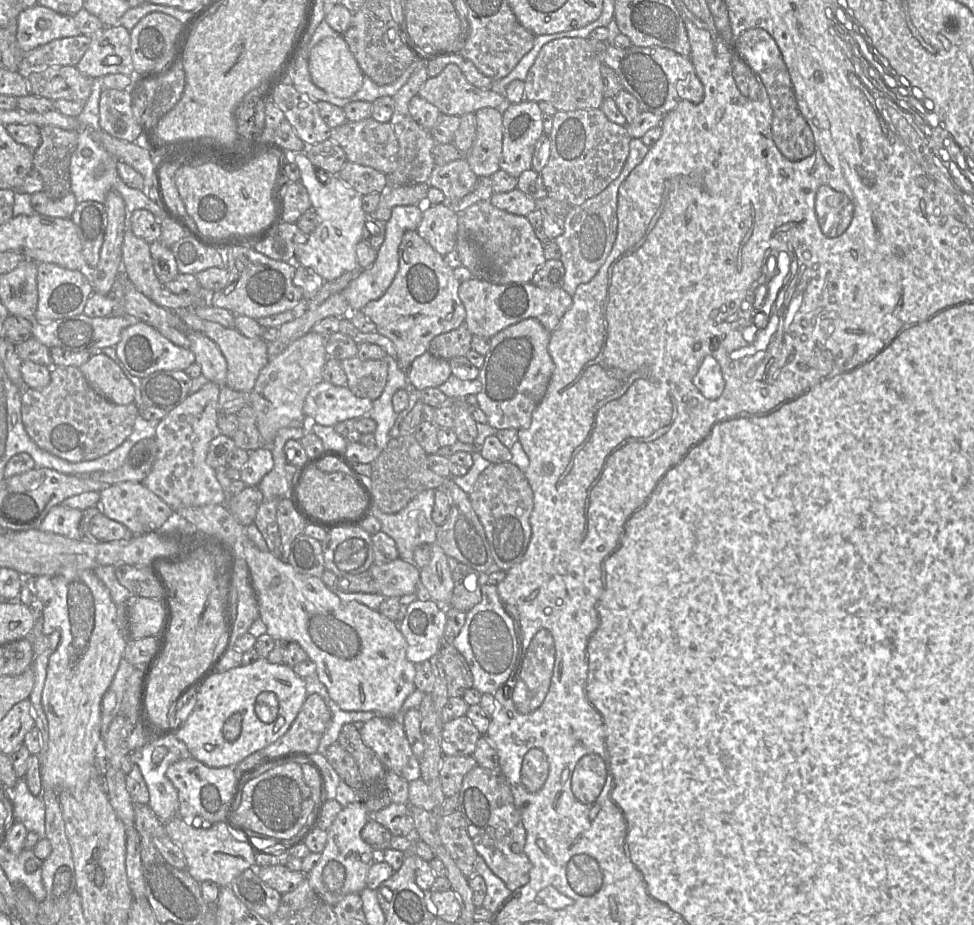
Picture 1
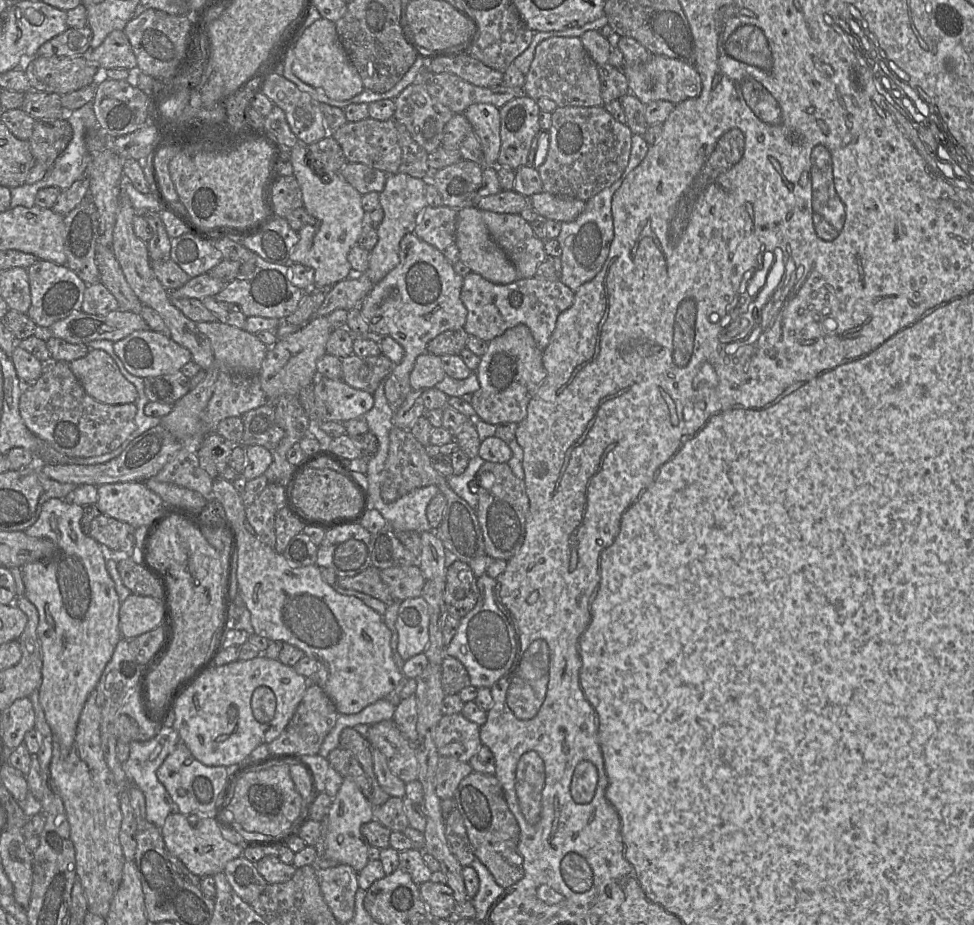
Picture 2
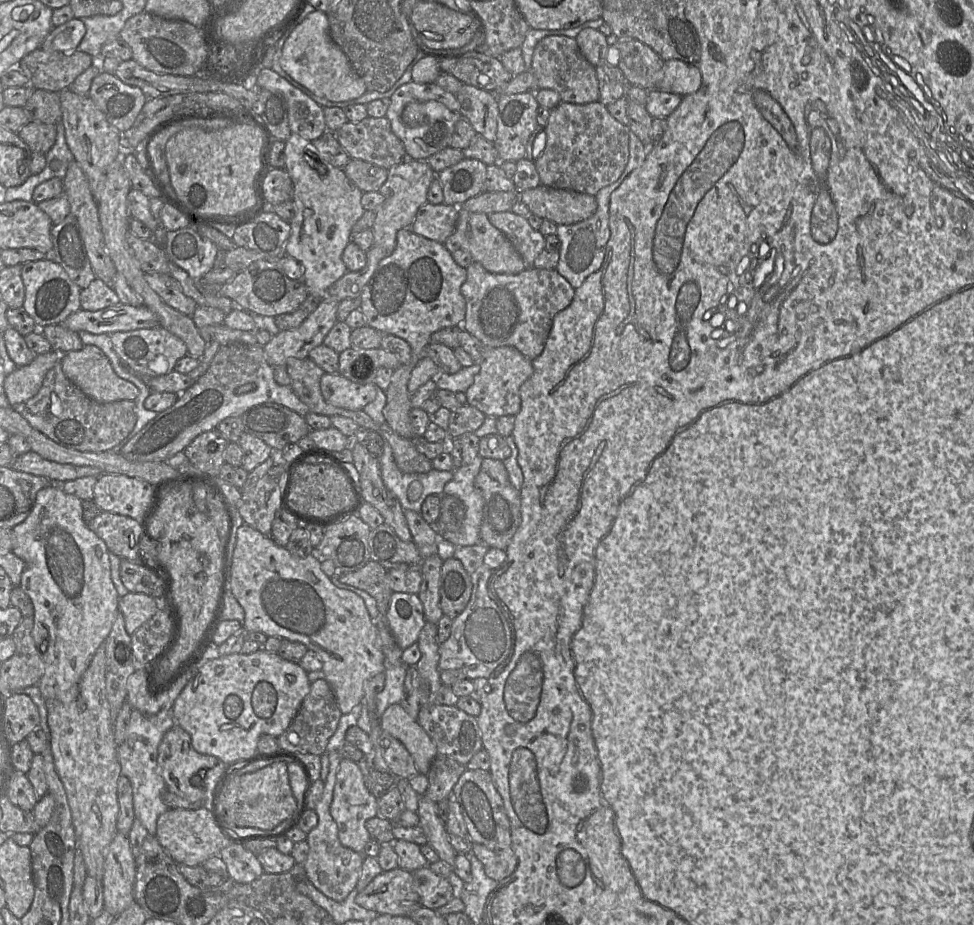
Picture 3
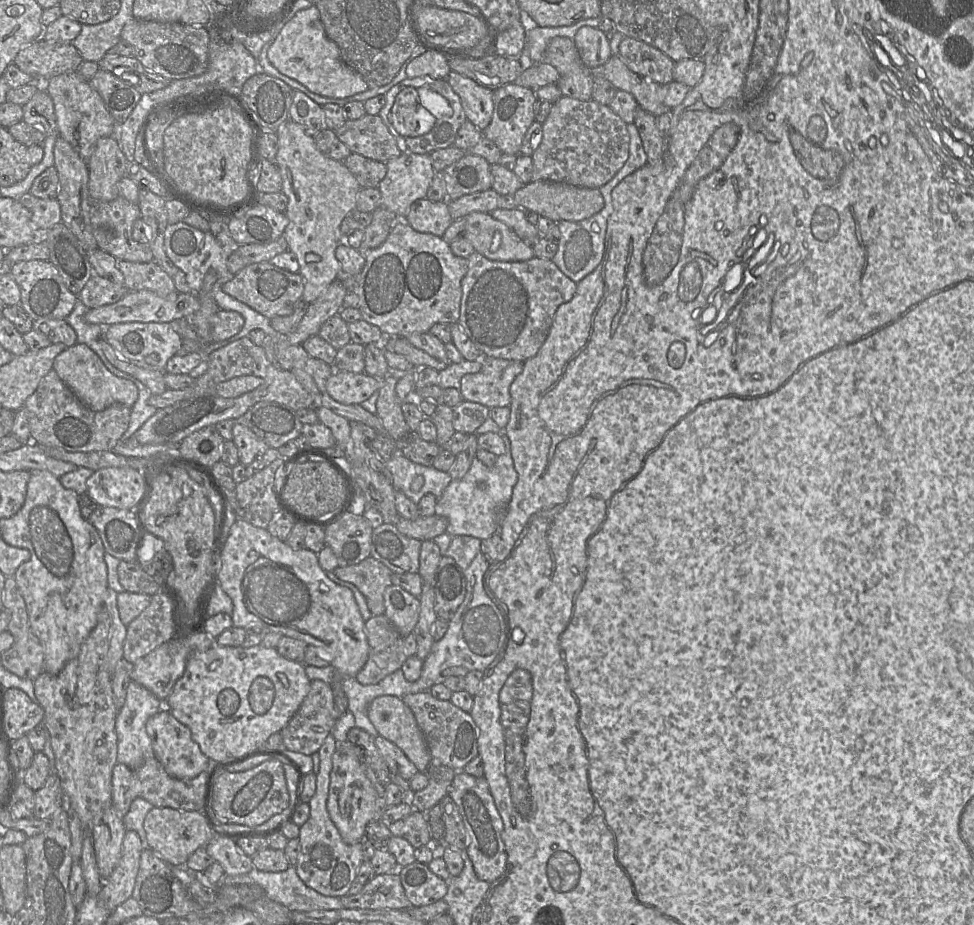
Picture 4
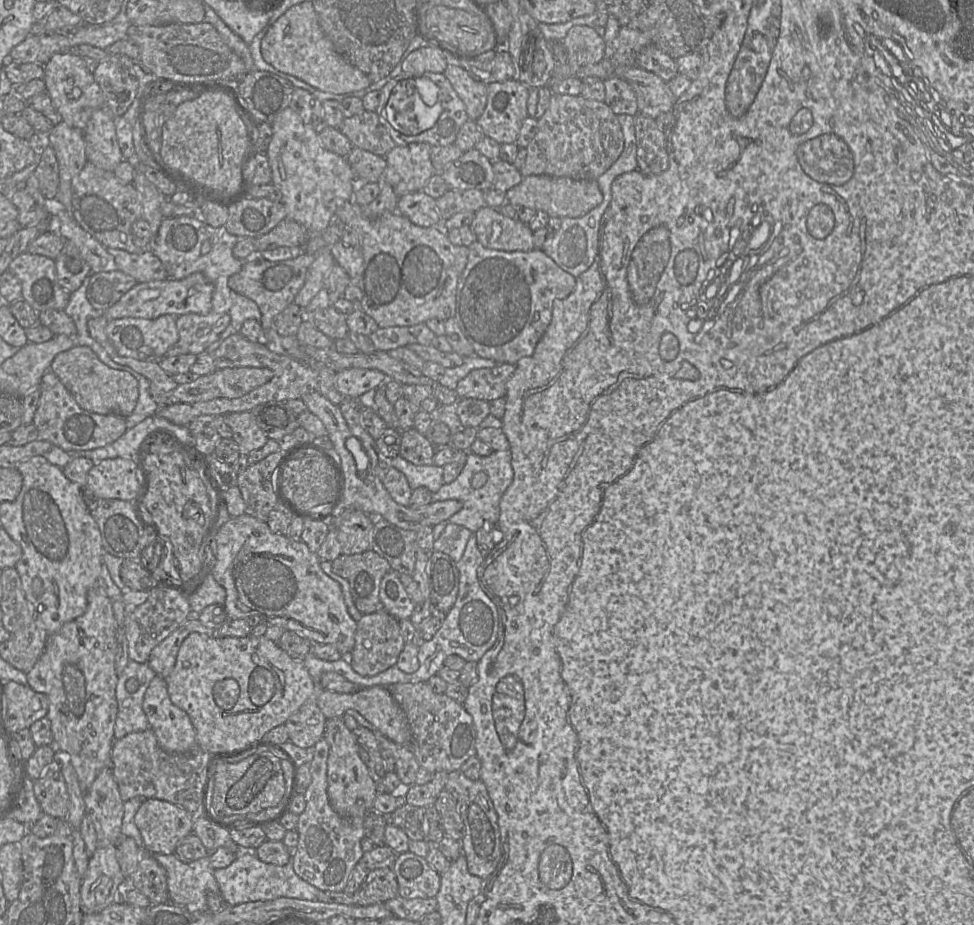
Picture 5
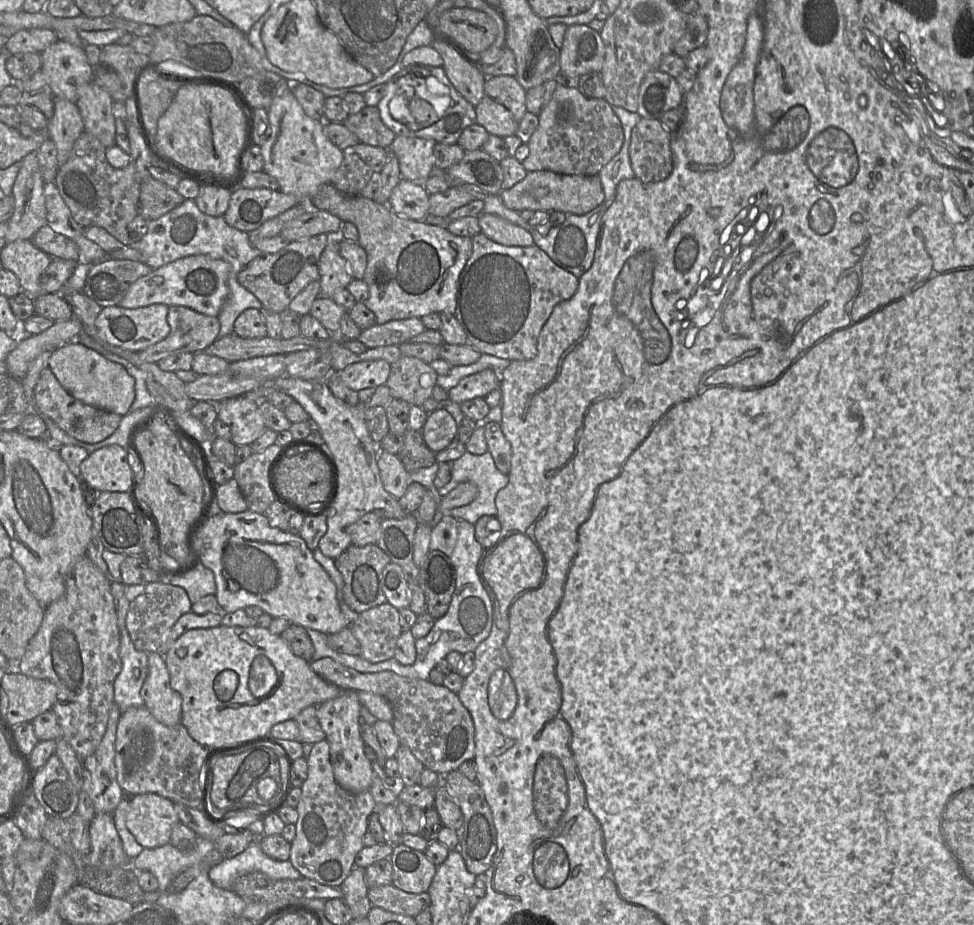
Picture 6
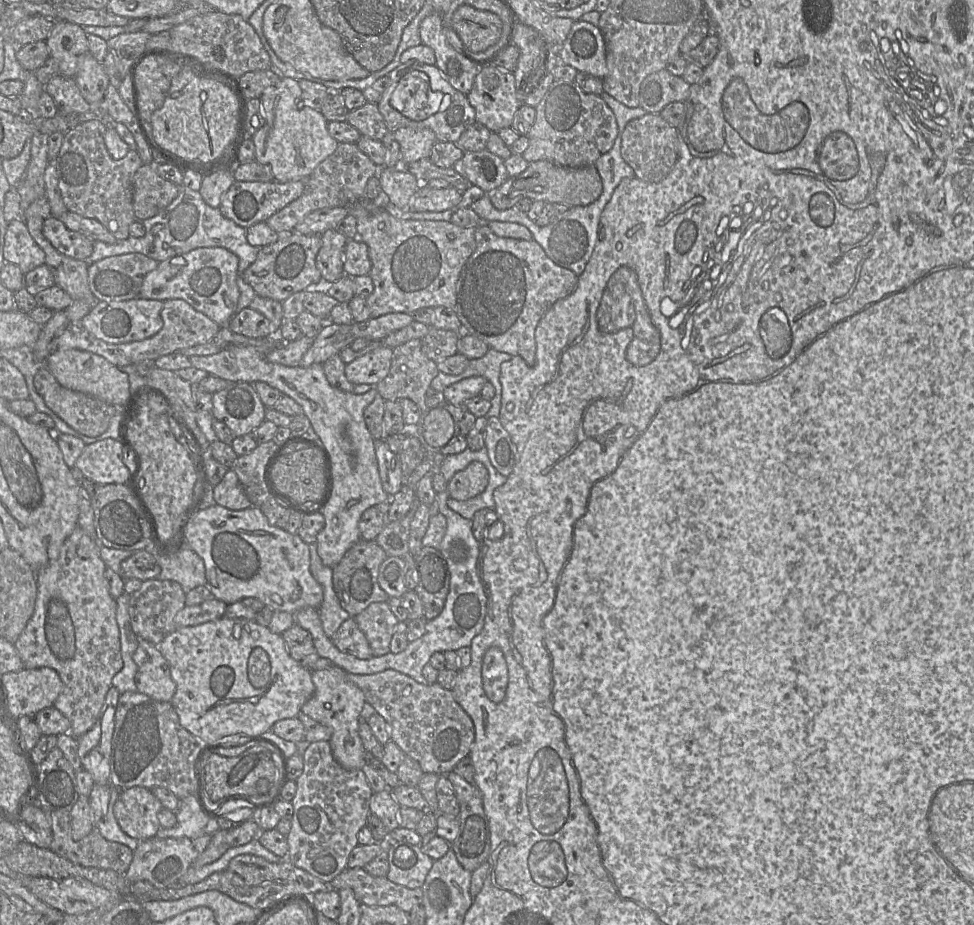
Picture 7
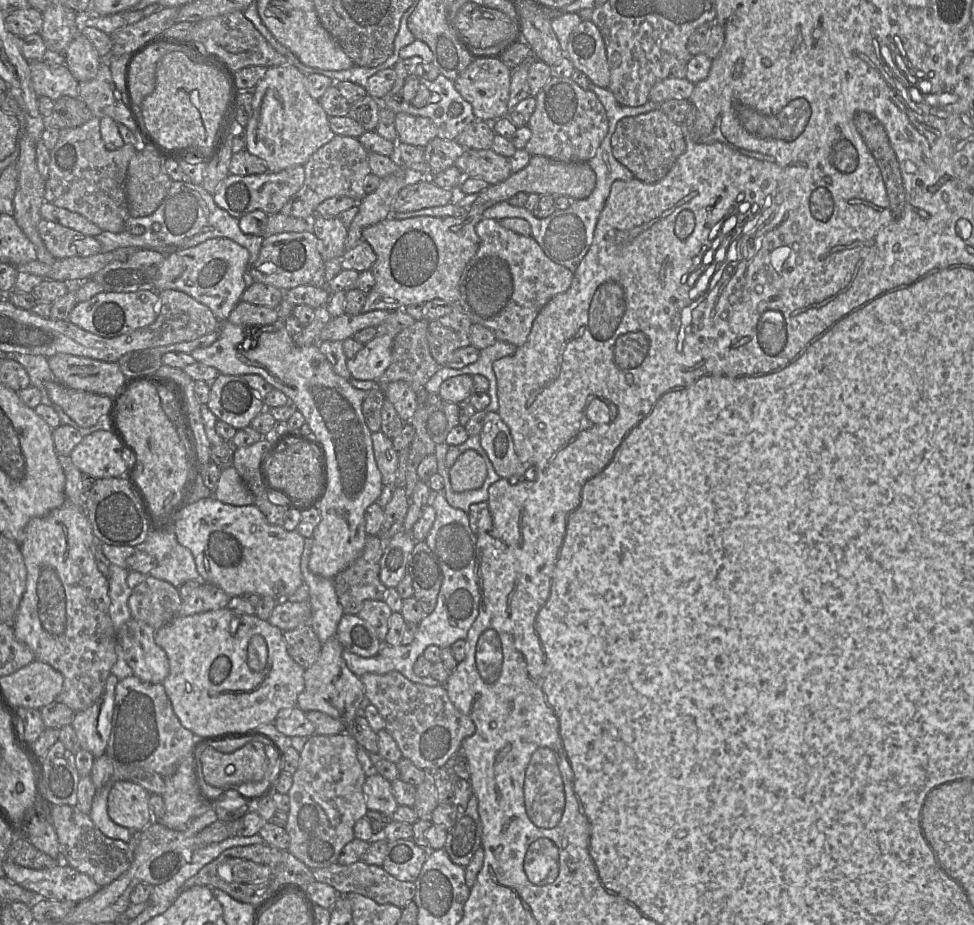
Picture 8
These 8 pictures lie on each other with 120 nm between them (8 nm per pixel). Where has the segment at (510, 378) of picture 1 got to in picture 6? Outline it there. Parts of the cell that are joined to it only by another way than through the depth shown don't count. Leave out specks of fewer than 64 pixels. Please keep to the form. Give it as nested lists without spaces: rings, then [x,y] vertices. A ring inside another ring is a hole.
[[[487,368],[463,377],[459,383],[448,391],[448,399],[461,404],[473,398],[484,398],[492,390],[499,388],[500,374]]]

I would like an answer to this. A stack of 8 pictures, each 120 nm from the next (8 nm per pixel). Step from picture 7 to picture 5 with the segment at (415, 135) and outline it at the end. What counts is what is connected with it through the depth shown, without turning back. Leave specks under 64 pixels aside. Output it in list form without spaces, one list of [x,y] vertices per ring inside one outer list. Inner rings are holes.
[[[428,143],[395,146],[385,156],[383,179],[392,187],[398,199],[422,191],[436,173],[431,162],[431,147]]]

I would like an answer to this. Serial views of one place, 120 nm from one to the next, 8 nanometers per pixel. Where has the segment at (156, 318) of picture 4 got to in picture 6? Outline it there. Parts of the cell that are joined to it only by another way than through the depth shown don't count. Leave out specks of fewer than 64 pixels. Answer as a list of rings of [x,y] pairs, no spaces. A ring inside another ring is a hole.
[[[191,255],[157,269],[140,277],[127,290],[118,306],[128,309],[165,304],[167,306],[184,306],[201,314],[218,316],[229,295],[229,264],[207,255]]]

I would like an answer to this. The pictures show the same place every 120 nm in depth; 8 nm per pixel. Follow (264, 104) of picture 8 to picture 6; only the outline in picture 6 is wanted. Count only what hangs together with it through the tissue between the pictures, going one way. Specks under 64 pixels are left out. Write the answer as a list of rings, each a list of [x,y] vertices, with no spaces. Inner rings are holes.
[[[290,88],[273,100],[267,115],[270,135],[260,146],[263,171],[277,180],[280,191],[296,196],[298,204],[310,207],[311,197],[319,187],[331,183],[331,178],[343,161],[344,152],[325,135],[325,121],[309,117]]]

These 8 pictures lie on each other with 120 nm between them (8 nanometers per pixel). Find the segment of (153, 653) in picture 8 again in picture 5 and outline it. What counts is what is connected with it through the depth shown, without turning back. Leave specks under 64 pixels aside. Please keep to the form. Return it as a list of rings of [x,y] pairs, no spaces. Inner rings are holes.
[[[158,674],[145,692],[143,710],[159,746],[164,751],[184,754],[197,748],[195,729],[189,716],[172,703],[166,679]]]

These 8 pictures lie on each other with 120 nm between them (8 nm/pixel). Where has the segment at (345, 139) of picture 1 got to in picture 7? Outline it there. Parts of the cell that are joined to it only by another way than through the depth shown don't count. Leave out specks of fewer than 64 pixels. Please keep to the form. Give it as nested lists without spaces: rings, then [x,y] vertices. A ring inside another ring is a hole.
[[[366,102],[363,106],[349,111],[347,122],[362,136],[382,141],[389,131],[376,103]]]

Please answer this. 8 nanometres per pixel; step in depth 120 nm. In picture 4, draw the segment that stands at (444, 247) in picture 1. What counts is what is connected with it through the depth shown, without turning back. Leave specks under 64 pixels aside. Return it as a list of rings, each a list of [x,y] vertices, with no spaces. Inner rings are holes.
[[[427,198],[416,200],[406,216],[408,224],[416,231],[442,237],[453,219],[448,202],[433,202]]]

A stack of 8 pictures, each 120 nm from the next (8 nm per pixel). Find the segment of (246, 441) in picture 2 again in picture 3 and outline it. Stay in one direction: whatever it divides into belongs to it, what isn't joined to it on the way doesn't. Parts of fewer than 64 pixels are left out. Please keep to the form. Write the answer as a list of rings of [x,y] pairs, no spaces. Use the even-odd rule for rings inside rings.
[[[273,402],[252,407],[242,416],[244,431],[261,439],[274,452],[308,435],[310,428],[304,416]]]

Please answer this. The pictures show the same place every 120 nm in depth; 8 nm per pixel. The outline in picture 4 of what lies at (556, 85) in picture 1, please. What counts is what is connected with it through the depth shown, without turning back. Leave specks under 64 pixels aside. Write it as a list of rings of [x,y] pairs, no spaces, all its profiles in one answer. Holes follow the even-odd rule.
[[[552,38],[542,61],[557,69],[557,86],[562,96],[583,101],[592,100],[593,76],[590,69],[583,64],[573,39]]]

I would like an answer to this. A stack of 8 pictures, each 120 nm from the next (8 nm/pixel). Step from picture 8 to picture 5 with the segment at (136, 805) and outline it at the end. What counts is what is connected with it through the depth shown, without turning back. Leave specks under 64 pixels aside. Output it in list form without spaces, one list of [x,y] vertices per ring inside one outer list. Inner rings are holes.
[[[155,798],[143,801],[135,814],[145,850],[174,854],[177,844],[192,833],[194,815],[170,802]]]

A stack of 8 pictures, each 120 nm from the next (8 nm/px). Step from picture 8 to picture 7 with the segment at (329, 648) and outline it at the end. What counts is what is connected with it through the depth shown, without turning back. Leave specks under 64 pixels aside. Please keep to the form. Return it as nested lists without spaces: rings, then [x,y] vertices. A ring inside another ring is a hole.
[[[338,666],[311,672],[314,694],[302,706],[301,713],[332,730],[329,740],[335,760],[345,769],[359,770],[366,764],[366,753],[359,735],[361,712],[366,702],[362,690],[347,678],[347,672]]]

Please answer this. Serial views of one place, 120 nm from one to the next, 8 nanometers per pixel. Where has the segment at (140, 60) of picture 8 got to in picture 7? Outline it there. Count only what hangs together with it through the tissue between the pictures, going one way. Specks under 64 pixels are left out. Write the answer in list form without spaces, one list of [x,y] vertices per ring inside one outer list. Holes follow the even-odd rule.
[[[152,55],[144,58],[132,69],[138,93],[138,108],[147,134],[152,140],[151,116],[164,104],[171,81],[179,71],[177,63]]]

